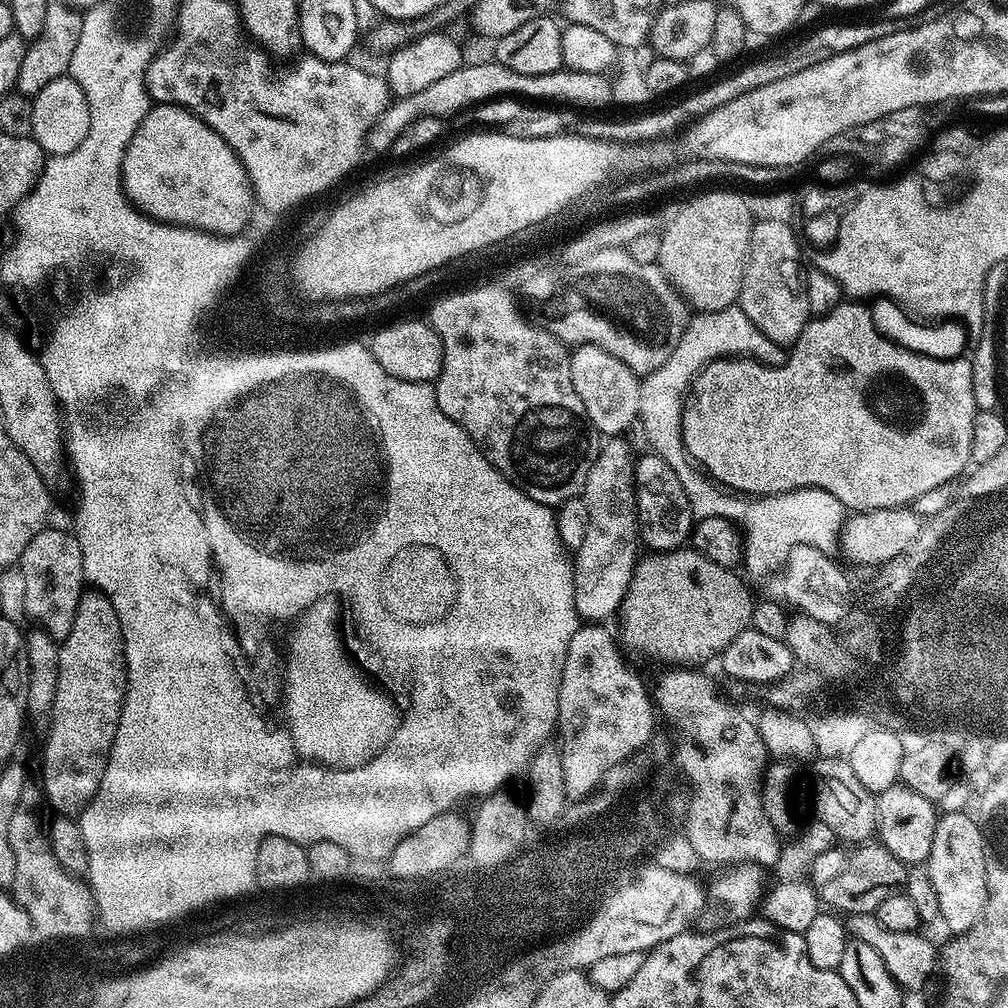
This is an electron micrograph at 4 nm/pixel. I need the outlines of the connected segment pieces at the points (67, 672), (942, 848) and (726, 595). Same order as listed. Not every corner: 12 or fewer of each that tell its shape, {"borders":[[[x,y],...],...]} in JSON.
{"borders":[[[85,591],[59,645],[40,776],[76,818],[128,688],[118,610]],[[967,811],[936,821],[928,877],[949,933],[984,912],[984,835]],[[691,546],[632,571],[618,636],[664,666],[715,661],[752,622],[733,569]]]}

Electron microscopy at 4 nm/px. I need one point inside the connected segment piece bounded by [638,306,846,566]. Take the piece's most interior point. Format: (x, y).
(771, 526)

